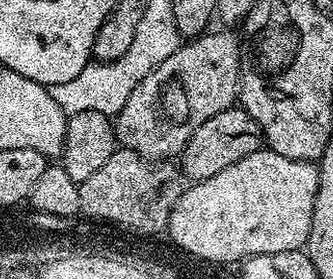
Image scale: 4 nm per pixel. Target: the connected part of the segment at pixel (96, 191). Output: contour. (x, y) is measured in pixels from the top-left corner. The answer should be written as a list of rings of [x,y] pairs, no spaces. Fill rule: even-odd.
[[[117,147],[114,155],[110,155],[110,163],[94,171],[90,179],[79,182],[80,213],[132,233],[141,233],[144,237],[163,234],[182,192],[180,181],[181,170],[171,160],[149,161],[134,151]]]

